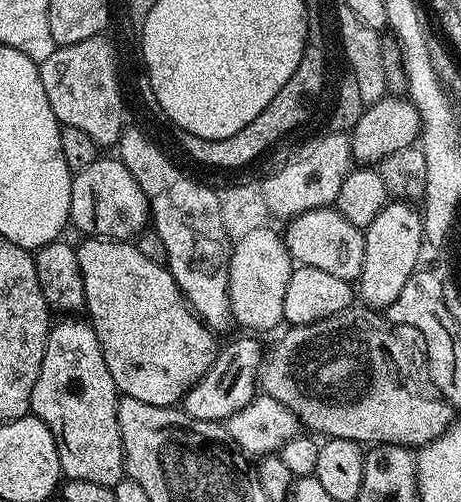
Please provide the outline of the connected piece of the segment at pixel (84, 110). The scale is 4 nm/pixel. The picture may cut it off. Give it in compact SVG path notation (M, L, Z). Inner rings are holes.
M99 36L90 40L80 40L78 44L68 44L67 46L59 46L53 52L52 56L48 56L48 60L44 60L38 68L40 72L40 80L44 84L44 93L48 96L48 104L52 104L52 112L56 116L56 120L62 126L71 126L72 128L80 128L80 132L84 132L85 135L90 136L99 148L117 147L118 136L124 129L124 123L122 123L122 90L118 87L118 66L114 63L114 50L110 47L109 37Z

